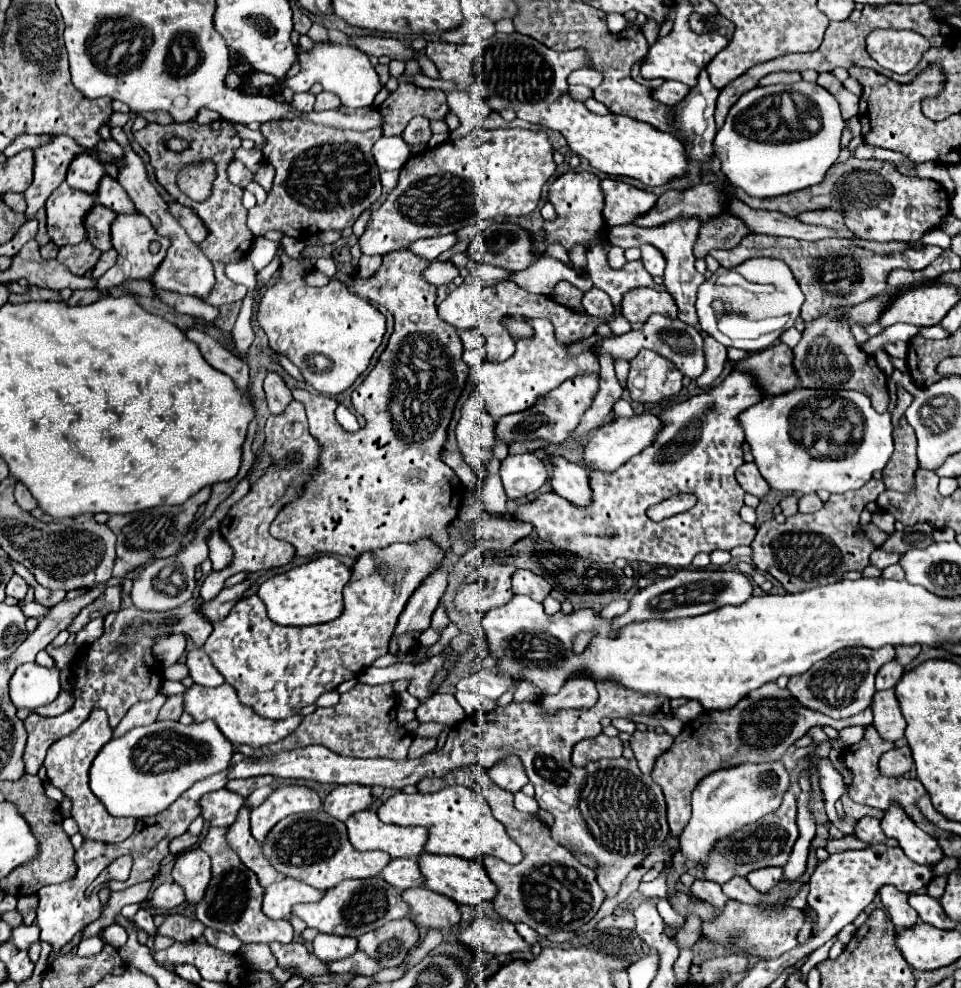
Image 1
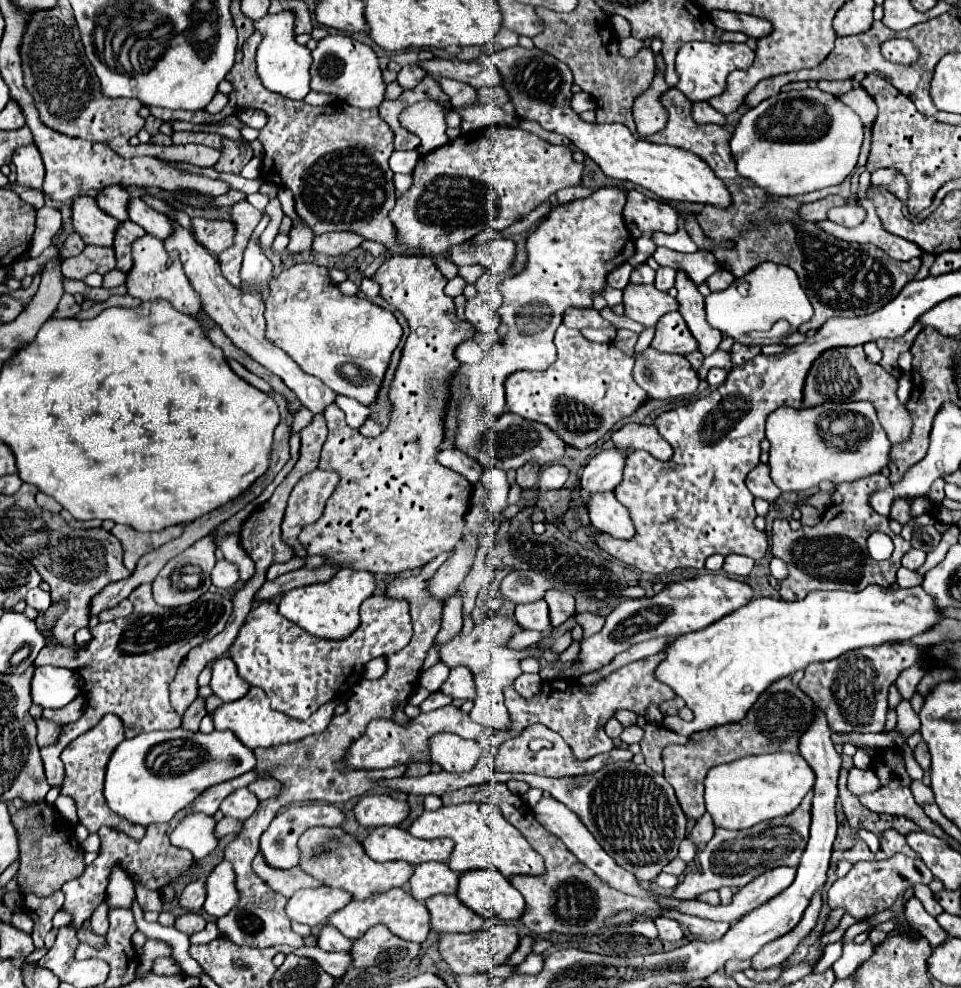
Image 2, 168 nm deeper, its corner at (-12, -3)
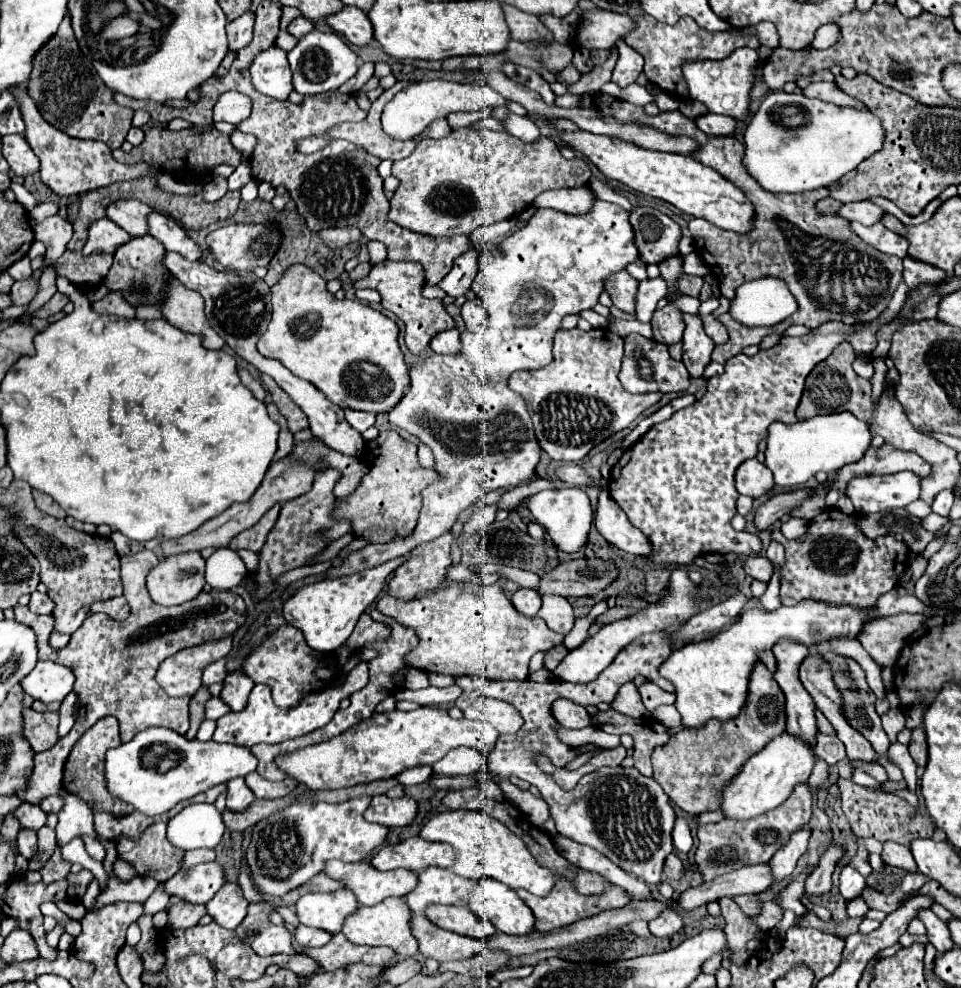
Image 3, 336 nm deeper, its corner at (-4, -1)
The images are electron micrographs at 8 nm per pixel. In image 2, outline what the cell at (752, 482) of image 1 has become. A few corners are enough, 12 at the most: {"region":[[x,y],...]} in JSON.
{"region":[[758,464],[746,478],[756,498],[774,502],[782,492],[770,480],[768,464]]}

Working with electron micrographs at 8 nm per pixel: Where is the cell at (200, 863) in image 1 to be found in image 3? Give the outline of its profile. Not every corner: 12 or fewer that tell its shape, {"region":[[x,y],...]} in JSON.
{"region":[[228,882],[206,904],[216,924],[234,930],[246,916],[248,900]]}

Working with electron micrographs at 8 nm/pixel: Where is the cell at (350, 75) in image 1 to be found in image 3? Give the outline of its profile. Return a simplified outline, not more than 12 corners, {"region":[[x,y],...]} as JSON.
{"region":[[308,32],[288,52],[302,96],[340,88],[358,56],[334,32]]}

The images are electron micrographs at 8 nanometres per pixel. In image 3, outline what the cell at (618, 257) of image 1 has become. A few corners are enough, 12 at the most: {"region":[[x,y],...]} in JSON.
{"region":[[650,206],[632,210],[640,260],[678,254],[682,230]]}

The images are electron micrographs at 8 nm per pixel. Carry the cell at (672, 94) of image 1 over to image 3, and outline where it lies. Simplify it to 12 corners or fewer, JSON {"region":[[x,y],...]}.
{"region":[[722,114],[694,122],[708,136],[734,136],[736,120]]}

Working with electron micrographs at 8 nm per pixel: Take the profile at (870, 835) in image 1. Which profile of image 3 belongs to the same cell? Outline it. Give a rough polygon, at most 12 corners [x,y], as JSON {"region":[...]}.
{"region":[[886,842],[882,858],[888,866],[918,870],[908,846]]}

